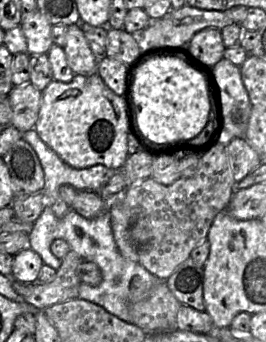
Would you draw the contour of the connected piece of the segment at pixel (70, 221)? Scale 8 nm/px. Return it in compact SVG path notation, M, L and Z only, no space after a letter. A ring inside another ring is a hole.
M47 206L33 222L33 229L28 234L28 239L28 247L40 255L45 265L56 270L61 265L61 259L51 252L50 246L57 239L66 241L83 260L95 263L101 273L101 282L97 286L81 282L77 298L92 302L128 323L130 323L130 305L146 298L150 290L161 281L139 262L128 260L119 253L114 241L108 210L93 219L87 219L70 210L63 218L58 219Z

